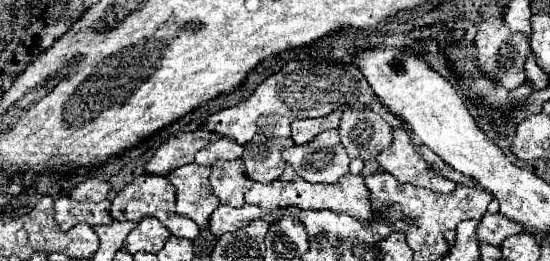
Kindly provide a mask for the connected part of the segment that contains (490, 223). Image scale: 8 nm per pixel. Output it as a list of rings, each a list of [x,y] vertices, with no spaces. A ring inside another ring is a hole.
[[[486,213],[478,227],[478,241],[488,241],[490,245],[500,245],[506,237],[524,231],[520,223],[512,223],[512,219],[504,219],[500,213]]]

